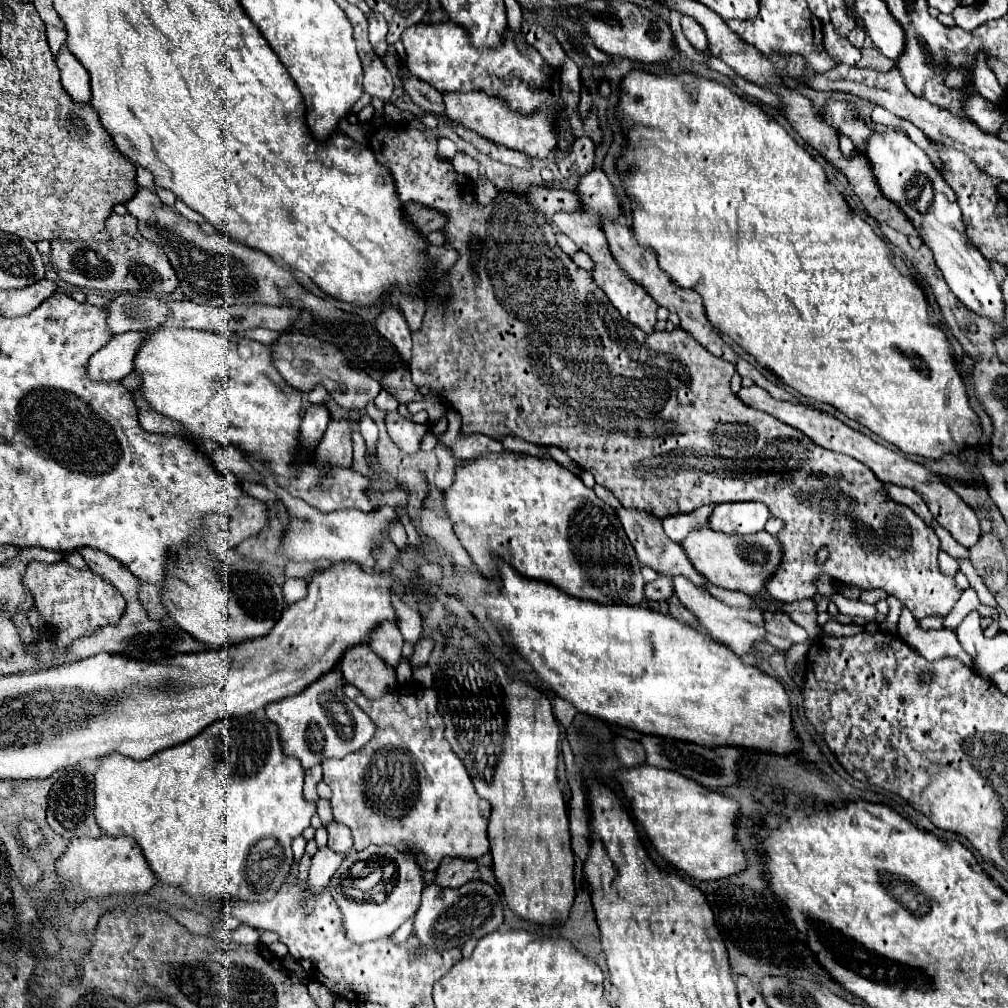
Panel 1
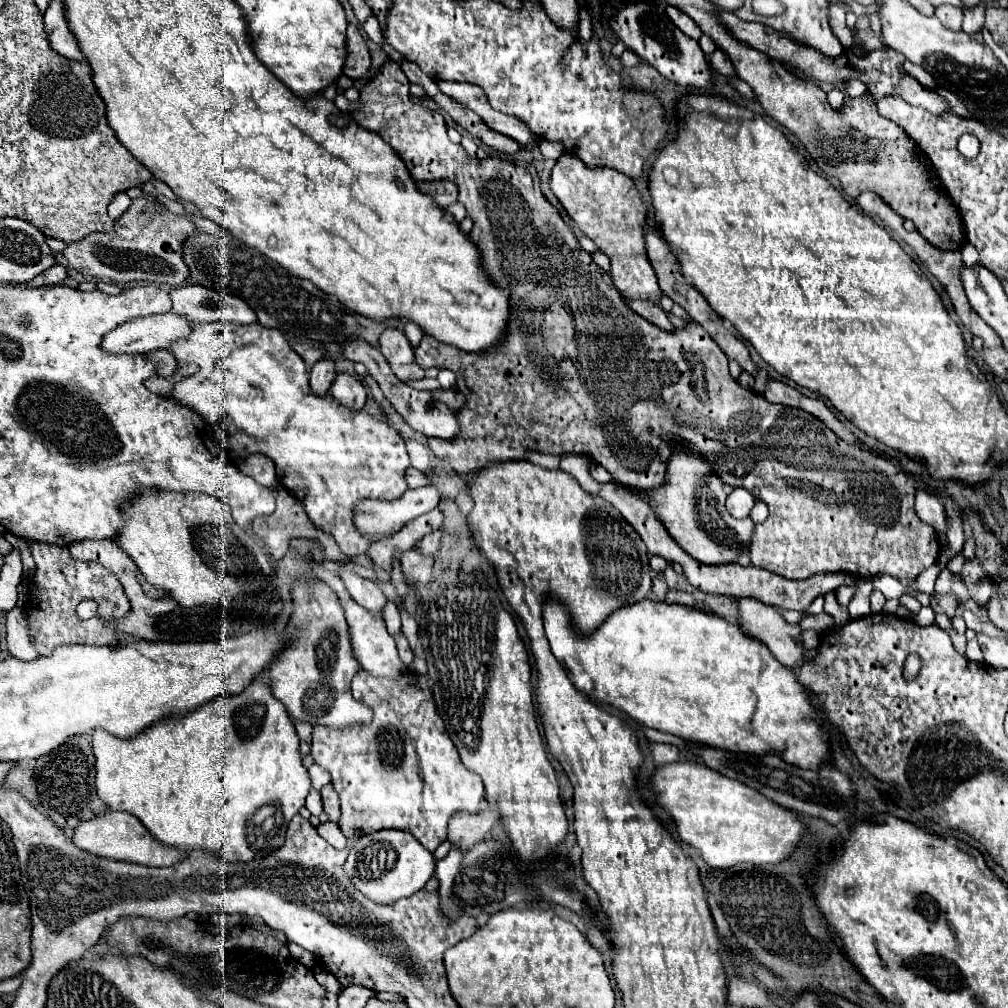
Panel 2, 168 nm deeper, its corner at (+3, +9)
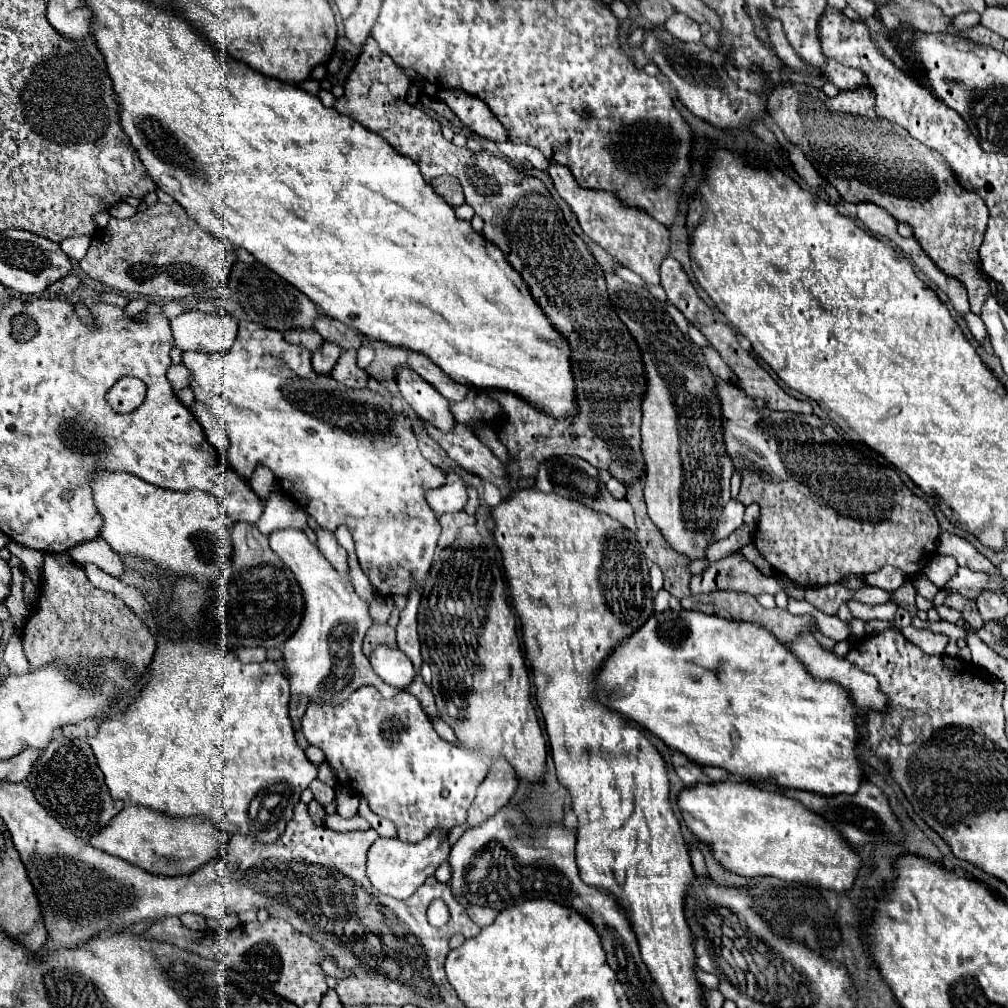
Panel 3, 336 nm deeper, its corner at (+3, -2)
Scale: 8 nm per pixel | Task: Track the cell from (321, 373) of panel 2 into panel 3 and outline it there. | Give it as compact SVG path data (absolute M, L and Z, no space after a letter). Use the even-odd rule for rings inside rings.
M323 343L317 351L313 351L313 369L321 375L331 373L339 355L341 355L341 351L339 351L339 347L335 347L335 343Z

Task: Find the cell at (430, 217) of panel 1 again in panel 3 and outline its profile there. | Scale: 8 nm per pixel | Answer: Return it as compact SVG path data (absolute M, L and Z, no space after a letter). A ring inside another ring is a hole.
M441 175L437 179L431 181L433 189L451 205L451 207L459 207L465 203L465 197L463 197L463 189L461 189L461 183L451 177L451 175Z

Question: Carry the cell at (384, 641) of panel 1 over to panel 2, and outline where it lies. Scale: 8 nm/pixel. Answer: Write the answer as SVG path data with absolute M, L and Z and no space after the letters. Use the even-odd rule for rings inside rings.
M343 572L341 574L341 580L343 580L345 588L349 590L351 598L359 606L363 606L365 610L369 610L373 616L383 616L387 598L381 592L381 588L377 588L375 582L367 580L367 578L361 578L361 576L353 574L353 572Z

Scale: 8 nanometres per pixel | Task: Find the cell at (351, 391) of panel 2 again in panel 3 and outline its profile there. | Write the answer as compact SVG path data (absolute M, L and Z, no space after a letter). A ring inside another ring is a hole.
M343 351L341 357L337 359L333 371L331 371L331 377L337 381L337 383L343 383L343 385L349 385L349 387L367 387L367 371L361 369L357 365L357 351Z

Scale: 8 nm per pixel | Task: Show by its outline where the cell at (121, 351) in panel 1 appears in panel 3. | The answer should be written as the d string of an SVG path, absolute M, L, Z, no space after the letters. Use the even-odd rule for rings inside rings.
M187 311L185 315L179 315L171 319L171 329L173 329L173 345L181 347L181 351L205 351L205 353L215 353L215 351L227 351L237 337L237 319L229 313L223 311L223 315L203 315L201 311Z

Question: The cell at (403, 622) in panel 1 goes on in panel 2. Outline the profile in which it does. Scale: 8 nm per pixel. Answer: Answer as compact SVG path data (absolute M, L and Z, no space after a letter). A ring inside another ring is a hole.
M423 486L423 488L407 490L397 500L375 500L375 498L359 500L353 508L353 520L355 520L355 528L359 534L375 538L375 540L383 540L383 538L395 536L407 522L433 510L437 504L439 504L439 492L433 486Z

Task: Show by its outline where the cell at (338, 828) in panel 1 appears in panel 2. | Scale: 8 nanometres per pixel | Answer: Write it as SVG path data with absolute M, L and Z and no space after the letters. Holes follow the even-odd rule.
M325 786L325 788L321 790L321 798L323 798L323 810L325 810L325 814L329 816L329 820L339 822L341 806L339 806L339 798L337 798L337 794L333 792L333 788L331 788L331 786Z

